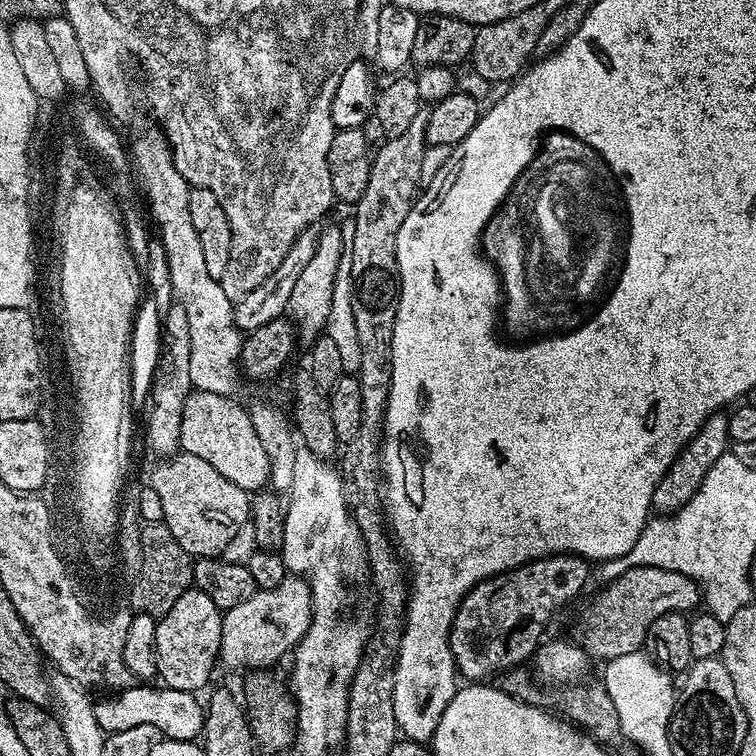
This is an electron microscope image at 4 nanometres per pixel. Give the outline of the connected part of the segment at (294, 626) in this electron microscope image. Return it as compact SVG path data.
M296 574L285 575L282 582L274 588L257 591L249 600L238 606L227 609L223 613L222 642L220 643L219 663L228 668L248 668L251 664L268 666L276 664L284 655L291 653L308 630L308 622L312 619L312 597L310 587L303 577Z

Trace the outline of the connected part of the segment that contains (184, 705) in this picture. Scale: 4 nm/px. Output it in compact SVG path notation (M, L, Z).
M137 686L126 688L123 692L109 695L109 700L97 699L94 704L94 718L98 718L98 726L105 734L118 730L131 730L133 726L158 726L161 737L167 738L171 732L193 732L199 737L204 731L206 708L203 703L196 701L197 697L191 692L174 690L164 686Z

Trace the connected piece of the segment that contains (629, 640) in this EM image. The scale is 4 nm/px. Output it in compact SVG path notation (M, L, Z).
M654 566L629 567L605 592L592 600L588 617L580 624L584 635L582 647L589 657L597 656L600 662L620 658L645 647L648 631L654 618L671 612L691 613L696 603L701 603L702 592L695 580L674 570L662 570Z

